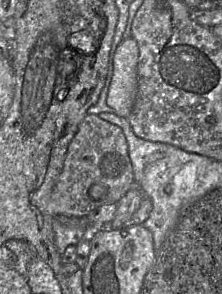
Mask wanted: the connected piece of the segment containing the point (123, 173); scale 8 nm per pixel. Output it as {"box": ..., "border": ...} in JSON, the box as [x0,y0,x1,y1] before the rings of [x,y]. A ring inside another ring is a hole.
{"box":[48,115,135,218],"border":[[[86,115],[71,140],[63,170],[52,192],[48,212],[56,216],[86,218],[92,211],[118,201],[135,185],[132,163],[126,138],[118,126],[102,120],[97,115]]]}

